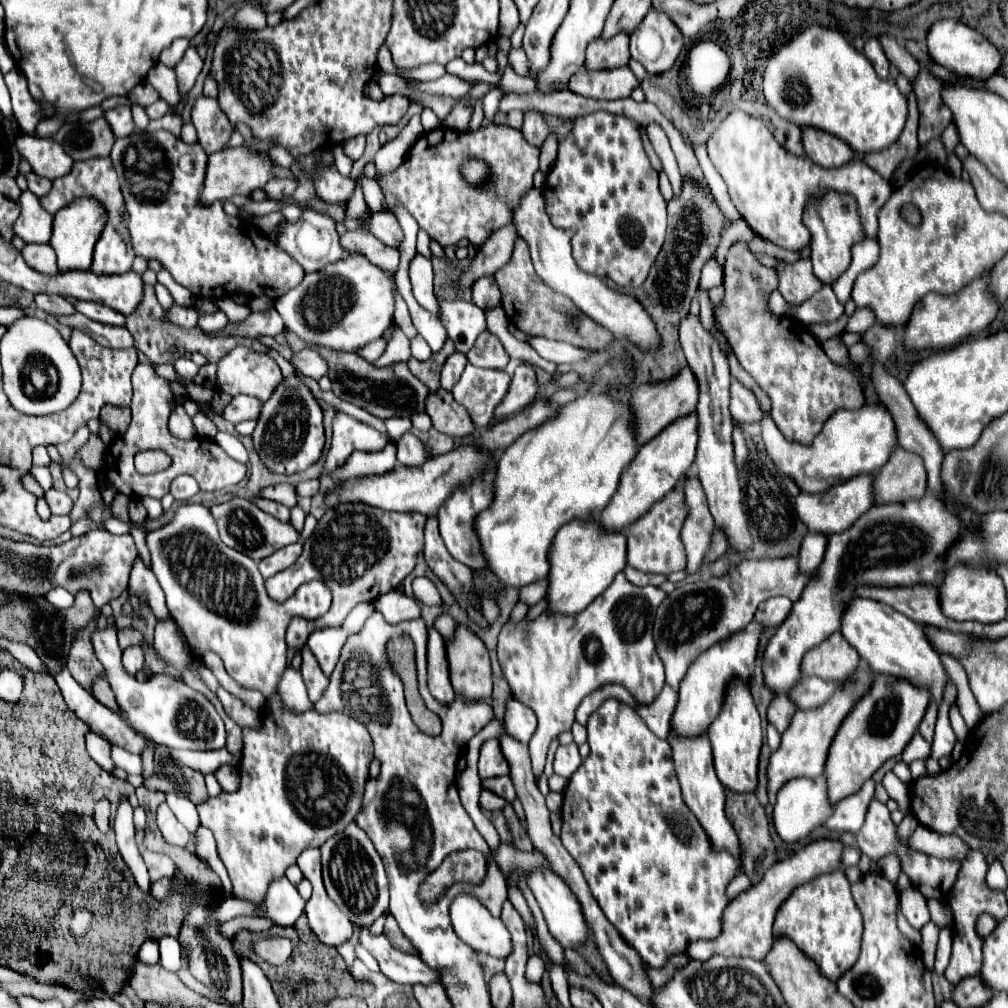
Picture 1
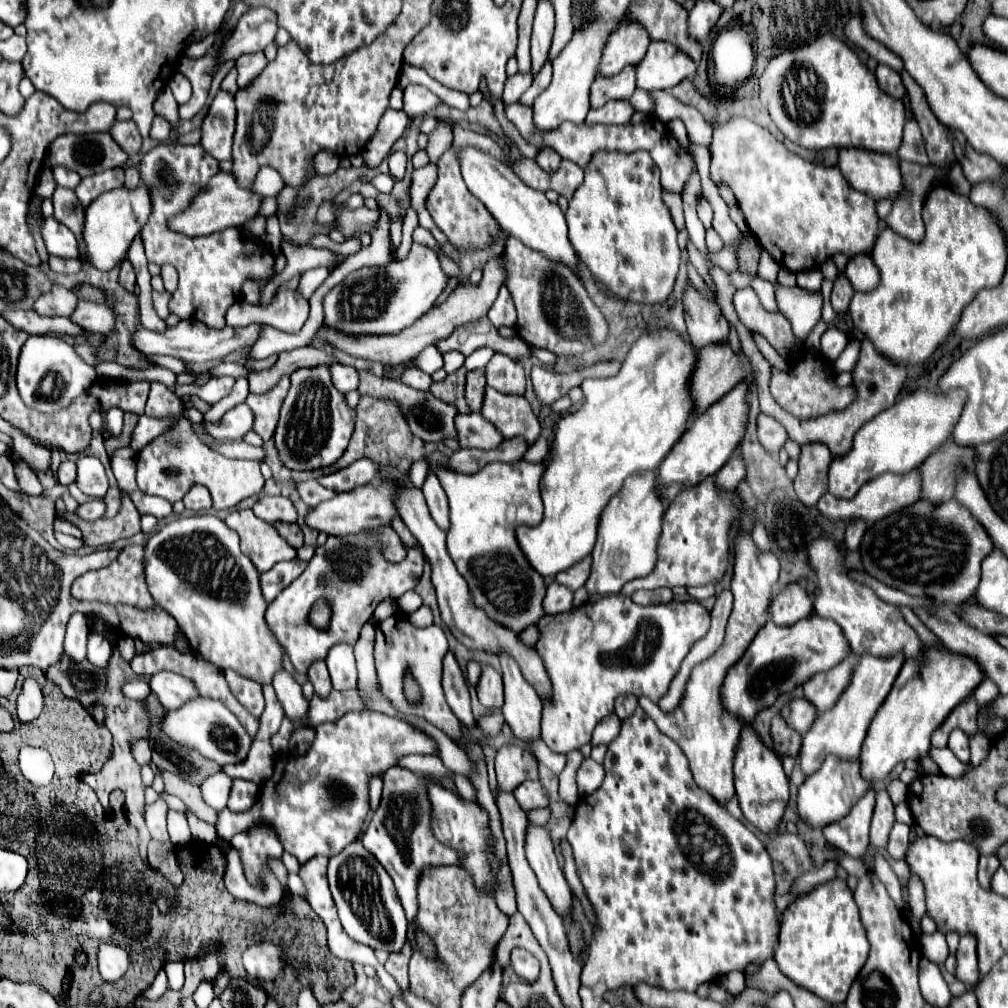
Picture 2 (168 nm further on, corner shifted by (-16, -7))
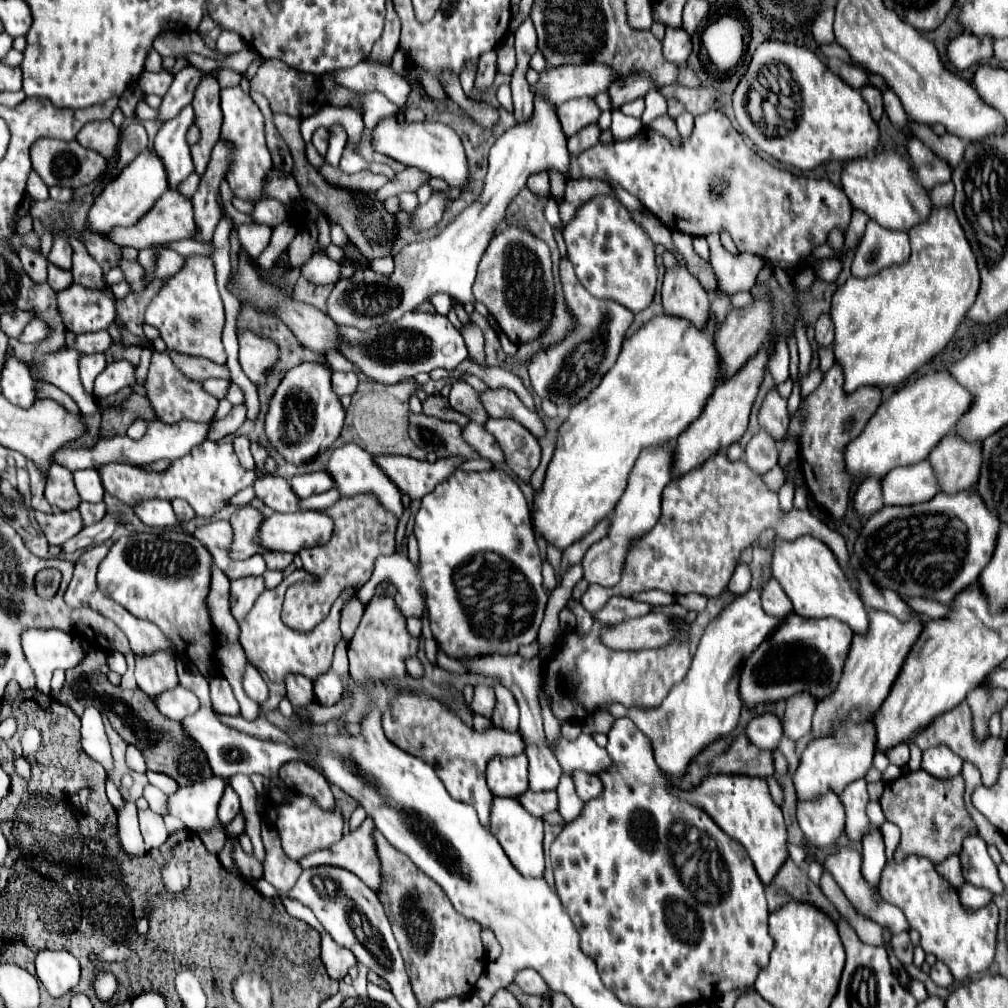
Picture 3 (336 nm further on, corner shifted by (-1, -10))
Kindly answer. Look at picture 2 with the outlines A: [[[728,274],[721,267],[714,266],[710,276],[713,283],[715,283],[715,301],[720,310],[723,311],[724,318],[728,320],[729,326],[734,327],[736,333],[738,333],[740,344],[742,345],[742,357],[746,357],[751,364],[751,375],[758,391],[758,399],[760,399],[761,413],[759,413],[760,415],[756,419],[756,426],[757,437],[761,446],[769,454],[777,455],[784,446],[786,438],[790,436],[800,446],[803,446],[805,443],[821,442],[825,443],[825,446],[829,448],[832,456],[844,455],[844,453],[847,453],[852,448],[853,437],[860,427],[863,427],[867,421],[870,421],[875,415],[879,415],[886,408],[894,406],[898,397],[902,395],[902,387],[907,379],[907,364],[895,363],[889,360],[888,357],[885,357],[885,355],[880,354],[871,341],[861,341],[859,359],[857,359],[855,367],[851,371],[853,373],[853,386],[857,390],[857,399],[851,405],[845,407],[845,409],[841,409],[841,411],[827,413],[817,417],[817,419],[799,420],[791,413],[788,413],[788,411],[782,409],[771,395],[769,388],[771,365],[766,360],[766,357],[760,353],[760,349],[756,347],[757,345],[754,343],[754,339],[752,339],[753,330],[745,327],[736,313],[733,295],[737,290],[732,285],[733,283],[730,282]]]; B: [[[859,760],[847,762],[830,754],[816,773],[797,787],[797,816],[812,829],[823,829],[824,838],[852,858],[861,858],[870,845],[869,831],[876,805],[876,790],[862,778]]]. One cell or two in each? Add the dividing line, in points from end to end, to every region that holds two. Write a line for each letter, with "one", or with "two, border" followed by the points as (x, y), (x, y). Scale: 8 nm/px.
A: two, border (761, 412), (772, 416), (789, 435)
B: two, border (872, 787), (844, 816), (829, 822), (822, 828)

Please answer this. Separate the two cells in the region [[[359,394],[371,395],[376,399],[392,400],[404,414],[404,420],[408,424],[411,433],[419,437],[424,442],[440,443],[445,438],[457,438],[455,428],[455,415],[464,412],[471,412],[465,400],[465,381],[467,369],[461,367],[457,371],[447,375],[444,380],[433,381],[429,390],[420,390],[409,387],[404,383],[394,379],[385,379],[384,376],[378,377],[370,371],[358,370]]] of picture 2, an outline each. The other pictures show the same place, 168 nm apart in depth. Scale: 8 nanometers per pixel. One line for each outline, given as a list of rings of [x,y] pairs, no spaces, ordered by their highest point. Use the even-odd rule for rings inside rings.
[[[461,367],[457,371],[447,375],[444,380],[433,381],[430,384],[429,392],[444,401],[445,403],[450,403],[459,413],[471,412],[465,400],[465,381],[466,381],[467,369]]]
[[[358,370],[359,386],[357,388],[359,394],[371,395],[376,399],[392,400],[396,406],[400,408],[400,412],[404,414],[404,420],[408,424],[411,433],[415,437],[419,437],[424,442],[440,443],[445,438],[457,438],[455,428],[455,415],[458,410],[450,403],[445,403],[436,399],[429,390],[420,390],[409,387],[404,383],[394,379],[385,379],[384,376],[378,377],[373,375],[370,371]]]

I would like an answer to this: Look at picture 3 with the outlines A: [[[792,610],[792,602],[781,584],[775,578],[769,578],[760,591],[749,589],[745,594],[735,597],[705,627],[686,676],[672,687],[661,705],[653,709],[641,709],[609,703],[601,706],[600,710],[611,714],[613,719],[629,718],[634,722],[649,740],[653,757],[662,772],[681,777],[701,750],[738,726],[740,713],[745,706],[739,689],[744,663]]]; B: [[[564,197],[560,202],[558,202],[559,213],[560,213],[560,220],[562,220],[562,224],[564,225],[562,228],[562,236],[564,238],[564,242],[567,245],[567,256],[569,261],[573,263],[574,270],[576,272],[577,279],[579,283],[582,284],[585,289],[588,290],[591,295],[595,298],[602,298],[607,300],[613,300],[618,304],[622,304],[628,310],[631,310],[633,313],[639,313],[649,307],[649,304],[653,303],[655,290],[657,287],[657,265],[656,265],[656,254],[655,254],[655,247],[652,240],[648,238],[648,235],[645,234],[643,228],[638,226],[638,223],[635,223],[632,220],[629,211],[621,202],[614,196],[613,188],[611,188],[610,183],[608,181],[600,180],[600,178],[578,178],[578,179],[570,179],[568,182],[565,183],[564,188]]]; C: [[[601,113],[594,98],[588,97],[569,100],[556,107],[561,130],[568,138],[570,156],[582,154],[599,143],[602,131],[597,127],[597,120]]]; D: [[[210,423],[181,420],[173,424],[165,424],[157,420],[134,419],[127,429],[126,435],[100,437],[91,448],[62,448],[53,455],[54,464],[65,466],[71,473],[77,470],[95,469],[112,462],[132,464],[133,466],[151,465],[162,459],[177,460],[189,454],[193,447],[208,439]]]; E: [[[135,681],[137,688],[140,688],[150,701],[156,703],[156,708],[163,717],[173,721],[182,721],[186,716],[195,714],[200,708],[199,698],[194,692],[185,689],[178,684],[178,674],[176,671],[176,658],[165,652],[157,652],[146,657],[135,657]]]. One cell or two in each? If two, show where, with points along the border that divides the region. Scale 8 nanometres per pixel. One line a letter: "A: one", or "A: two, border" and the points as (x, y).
A: two, border (760, 591), (759, 597), (762, 609), (771, 615), (783, 619)
B: two, border (613, 196), (602, 194), (590, 198), (564, 225)
C: two, border (596, 123), (586, 125), (568, 138)
D: two, border (146, 420), (146, 429), (139, 439), (133, 439), (125, 435)
E: two, border (178, 685), (163, 691), (155, 699), (156, 702)

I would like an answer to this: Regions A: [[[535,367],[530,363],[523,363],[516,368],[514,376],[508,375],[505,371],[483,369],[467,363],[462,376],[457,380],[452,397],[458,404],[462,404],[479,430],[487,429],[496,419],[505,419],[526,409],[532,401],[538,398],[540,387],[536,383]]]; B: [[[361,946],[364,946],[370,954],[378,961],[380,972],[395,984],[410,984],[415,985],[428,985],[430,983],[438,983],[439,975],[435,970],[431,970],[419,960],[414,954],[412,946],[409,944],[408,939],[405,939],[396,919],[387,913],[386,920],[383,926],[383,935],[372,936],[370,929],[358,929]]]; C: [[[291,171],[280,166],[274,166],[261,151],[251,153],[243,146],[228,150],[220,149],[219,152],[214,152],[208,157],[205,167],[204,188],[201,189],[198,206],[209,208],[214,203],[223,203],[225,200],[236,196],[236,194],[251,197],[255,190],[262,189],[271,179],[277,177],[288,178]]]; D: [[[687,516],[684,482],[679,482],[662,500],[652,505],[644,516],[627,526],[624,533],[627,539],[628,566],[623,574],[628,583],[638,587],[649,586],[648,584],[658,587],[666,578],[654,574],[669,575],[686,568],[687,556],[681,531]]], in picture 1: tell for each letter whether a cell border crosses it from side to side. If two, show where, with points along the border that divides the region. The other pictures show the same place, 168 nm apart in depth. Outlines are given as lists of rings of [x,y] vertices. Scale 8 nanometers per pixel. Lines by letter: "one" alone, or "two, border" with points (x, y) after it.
A: two, border (511, 378), (506, 394), (494, 410), (494, 415), (497, 418)
B: two, border (383, 934), (395, 947), (413, 954)
C: one
D: two, border (628, 566), (641, 571), (653, 574)

